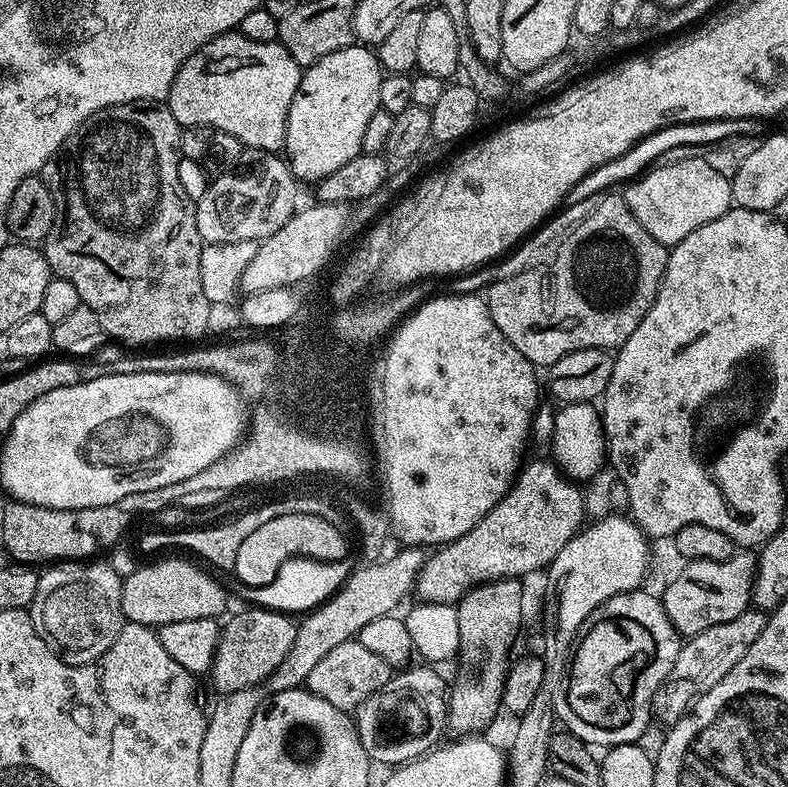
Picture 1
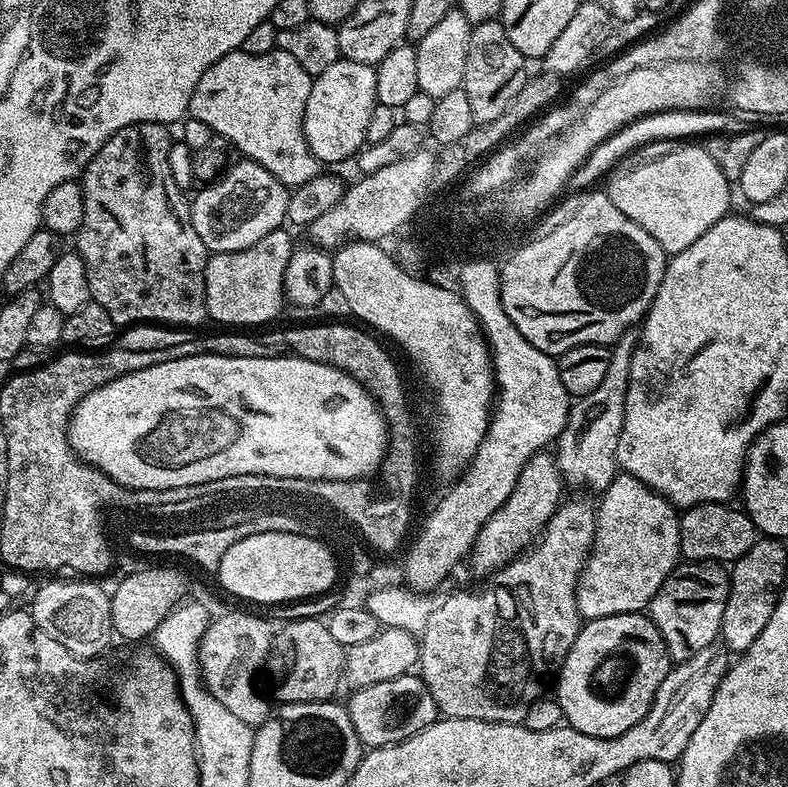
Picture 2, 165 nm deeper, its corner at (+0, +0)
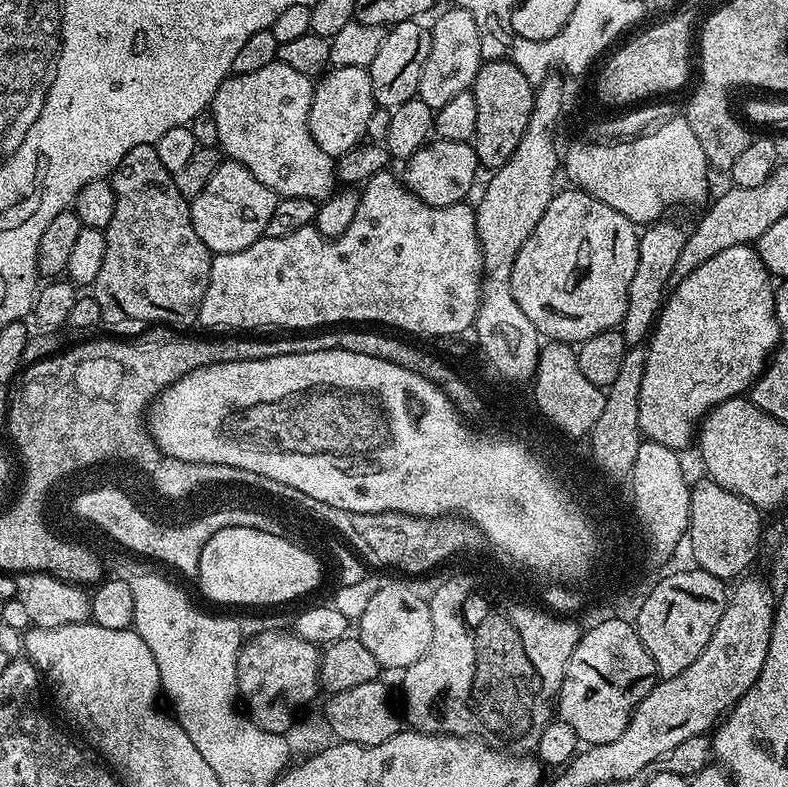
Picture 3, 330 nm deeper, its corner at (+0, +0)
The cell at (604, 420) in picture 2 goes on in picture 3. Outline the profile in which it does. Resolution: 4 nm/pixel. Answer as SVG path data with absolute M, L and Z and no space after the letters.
M664 223L649 224L639 233L638 266L634 270L634 279L630 282L626 314L618 329L629 346L643 345L651 337L656 318L664 306L666 293L674 280L674 265L678 262L678 254L682 254L685 229L680 229L676 224Z

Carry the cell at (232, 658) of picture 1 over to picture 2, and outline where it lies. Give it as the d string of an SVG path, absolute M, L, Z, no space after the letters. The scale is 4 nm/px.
M323 619L289 620L284 628L275 633L272 641L272 651L266 661L267 667L284 675L284 681L276 688L277 701L286 704L298 702L318 702L319 700L332 700L335 692L339 690L344 680L344 653L346 649L330 635L327 623Z

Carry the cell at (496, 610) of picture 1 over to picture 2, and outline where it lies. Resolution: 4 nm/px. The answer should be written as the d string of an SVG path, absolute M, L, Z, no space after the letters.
M545 450L530 458L530 462L522 466L522 474L518 474L518 482L508 501L488 519L486 526L482 526L470 553L473 570L488 574L525 555L556 513L564 491L564 478L551 451Z

